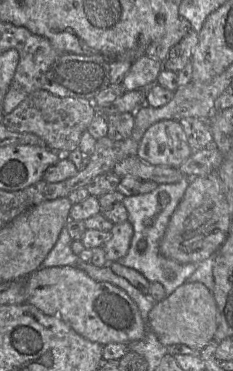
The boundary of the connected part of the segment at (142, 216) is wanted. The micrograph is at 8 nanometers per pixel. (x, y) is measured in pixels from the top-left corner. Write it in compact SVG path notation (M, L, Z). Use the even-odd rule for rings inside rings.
M188 178L175 183L163 183L146 194L125 196L122 204L128 212L128 221L133 226L133 237L127 254L117 262L140 272L150 282L159 282L165 289L165 296L172 294L185 282L201 282L211 291L214 288L213 265L216 252L199 263L181 264L164 257L160 253L160 241L169 219L182 199L189 184Z

